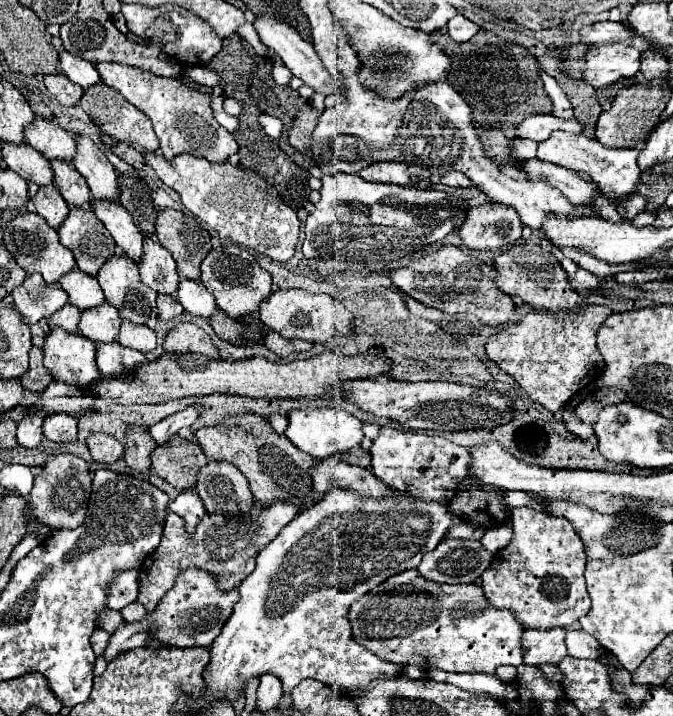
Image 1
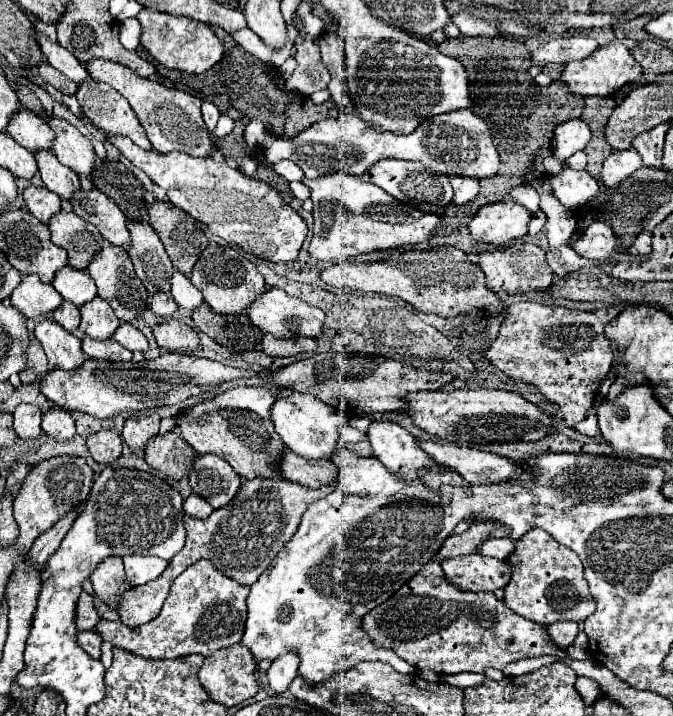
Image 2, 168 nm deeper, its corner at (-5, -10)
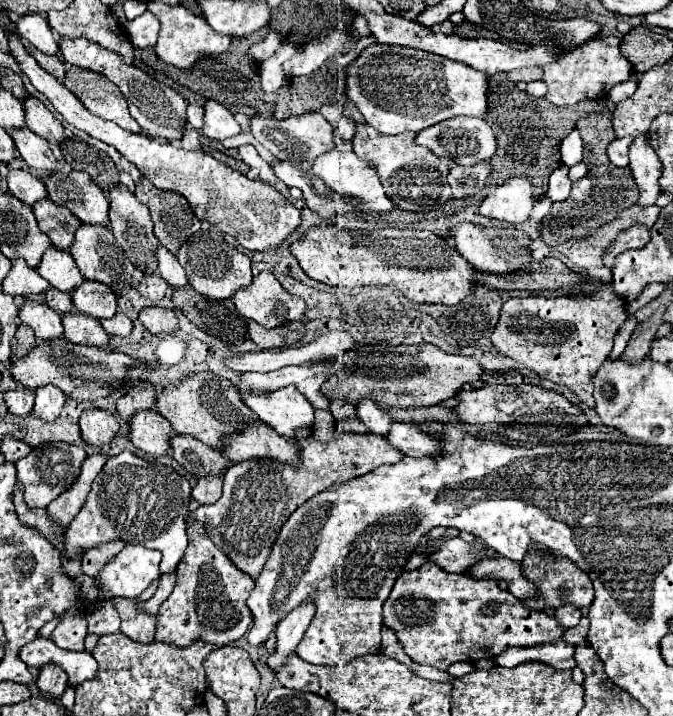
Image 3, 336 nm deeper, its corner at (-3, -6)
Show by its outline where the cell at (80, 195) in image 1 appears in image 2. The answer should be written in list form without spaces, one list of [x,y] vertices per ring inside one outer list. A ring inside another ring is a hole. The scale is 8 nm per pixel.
[[[38,150],[38,152],[34,152],[34,158],[36,158],[38,172],[40,172],[44,186],[48,190],[56,192],[60,198],[66,200],[66,196],[70,196],[72,190],[80,188],[76,172],[70,170],[68,166],[60,164],[58,158],[50,150]]]

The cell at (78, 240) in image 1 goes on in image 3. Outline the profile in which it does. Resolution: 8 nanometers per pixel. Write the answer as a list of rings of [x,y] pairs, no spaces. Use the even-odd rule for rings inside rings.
[[[44,198],[44,202],[36,202],[32,210],[40,230],[52,238],[52,244],[58,250],[68,252],[72,246],[72,238],[82,222],[74,214],[70,214],[68,208],[54,204],[50,198]]]

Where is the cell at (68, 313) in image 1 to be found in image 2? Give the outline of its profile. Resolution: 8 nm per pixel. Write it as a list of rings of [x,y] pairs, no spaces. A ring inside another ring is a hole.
[[[64,300],[58,306],[58,310],[54,310],[54,320],[60,326],[64,326],[68,332],[74,332],[78,328],[78,324],[80,324],[80,310],[74,304],[70,304],[70,302]]]

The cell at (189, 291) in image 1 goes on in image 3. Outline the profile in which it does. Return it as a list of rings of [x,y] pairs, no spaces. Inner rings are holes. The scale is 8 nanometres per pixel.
[[[158,248],[156,252],[158,256],[158,274],[172,286],[172,288],[184,288],[188,286],[188,280],[186,280],[186,272],[184,268],[180,266],[178,258],[174,254],[170,254],[166,248]]]

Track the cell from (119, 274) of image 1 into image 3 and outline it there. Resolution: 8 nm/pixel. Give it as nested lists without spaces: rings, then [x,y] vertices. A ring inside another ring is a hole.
[[[90,224],[80,226],[78,232],[76,232],[76,240],[74,240],[72,248],[70,248],[70,254],[74,256],[82,276],[86,280],[102,282],[102,284],[110,286],[116,296],[124,296],[132,288],[134,266],[126,258],[124,250],[116,242],[116,238],[114,238],[114,234],[112,234],[112,230],[108,226],[90,226]]]

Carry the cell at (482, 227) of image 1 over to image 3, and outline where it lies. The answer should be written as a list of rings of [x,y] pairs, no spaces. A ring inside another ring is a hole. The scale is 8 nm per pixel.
[[[510,178],[484,198],[480,214],[508,224],[522,224],[528,220],[532,204],[532,184],[526,178]]]

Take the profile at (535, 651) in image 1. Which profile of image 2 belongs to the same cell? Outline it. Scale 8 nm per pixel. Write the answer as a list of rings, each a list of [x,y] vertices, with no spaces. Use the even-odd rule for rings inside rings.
[[[570,620],[554,622],[548,626],[548,634],[550,634],[552,642],[556,642],[562,648],[568,648],[578,634],[578,622],[570,622]]]

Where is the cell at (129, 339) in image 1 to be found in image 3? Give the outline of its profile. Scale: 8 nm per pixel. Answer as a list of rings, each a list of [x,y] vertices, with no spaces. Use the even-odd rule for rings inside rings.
[[[116,314],[114,318],[108,318],[108,320],[102,320],[100,322],[102,324],[102,328],[108,332],[108,334],[112,334],[112,336],[130,336],[130,332],[132,332],[132,320],[126,316],[126,314]]]

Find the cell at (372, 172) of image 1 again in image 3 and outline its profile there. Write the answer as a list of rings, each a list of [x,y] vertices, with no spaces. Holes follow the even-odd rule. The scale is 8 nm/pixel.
[[[358,124],[352,146],[354,146],[356,156],[372,162],[372,166],[376,168],[380,176],[384,192],[398,208],[414,210],[414,212],[428,212],[432,208],[444,206],[452,196],[450,186],[446,182],[450,162],[446,158],[434,156],[430,150],[422,146],[416,146],[412,142],[414,136],[416,136],[414,132],[404,132],[398,136],[384,136],[368,124]]]

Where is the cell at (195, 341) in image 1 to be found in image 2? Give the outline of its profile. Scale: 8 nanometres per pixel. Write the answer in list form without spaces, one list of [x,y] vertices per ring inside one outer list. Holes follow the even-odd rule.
[[[166,320],[162,324],[156,324],[152,332],[158,346],[168,352],[180,352],[180,350],[190,352],[190,350],[196,350],[200,344],[198,334],[188,324],[178,320]]]

